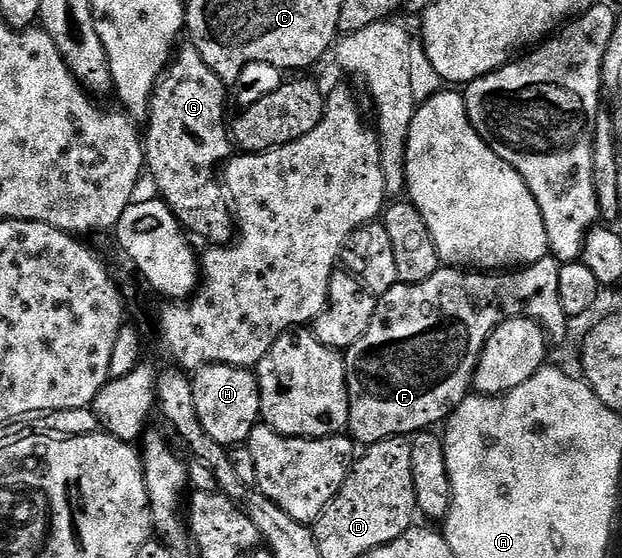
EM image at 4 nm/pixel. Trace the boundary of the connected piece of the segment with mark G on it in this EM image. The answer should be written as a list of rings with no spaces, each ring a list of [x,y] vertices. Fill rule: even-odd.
[[[183,48],[157,81],[149,104],[149,132],[147,128],[143,136],[147,168],[150,173],[153,171],[153,180],[161,191],[160,199],[190,233],[229,238],[235,232],[235,212],[219,179],[219,169],[235,152],[227,120],[225,124],[227,84],[203,62],[196,48]]]

